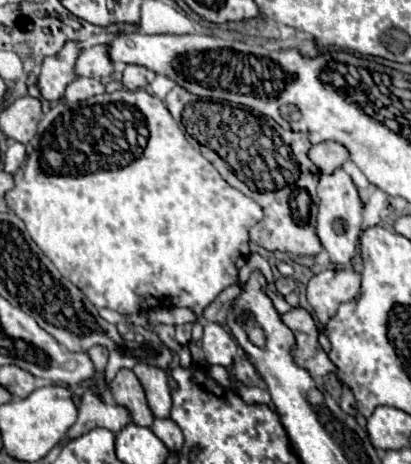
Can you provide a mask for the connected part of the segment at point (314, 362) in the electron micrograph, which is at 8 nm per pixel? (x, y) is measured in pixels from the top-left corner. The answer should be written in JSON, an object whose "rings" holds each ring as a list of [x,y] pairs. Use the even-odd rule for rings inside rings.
{"rings":[[[292,308],[290,312],[280,316],[282,322],[292,330],[296,346],[292,350],[294,362],[308,370],[308,374],[314,380],[320,380],[322,376],[336,372],[336,366],[328,358],[328,354],[318,344],[318,328],[312,318],[312,314],[306,308]]]}

